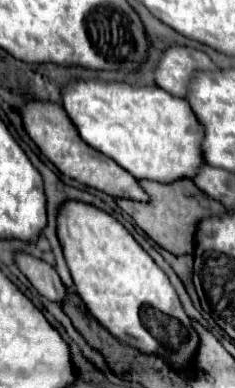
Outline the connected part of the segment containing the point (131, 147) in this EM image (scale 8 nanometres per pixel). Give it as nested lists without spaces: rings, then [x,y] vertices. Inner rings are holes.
[[[73,79],[63,85],[63,109],[69,113],[73,125],[79,131],[79,137],[97,149],[99,153],[115,159],[125,171],[129,171],[135,179],[153,179],[153,181],[175,181],[175,179],[191,179],[199,165],[203,165],[201,157],[201,139],[203,127],[195,119],[191,107],[185,99],[175,97],[159,87],[149,85],[131,85],[123,81],[103,81],[103,79]]]

